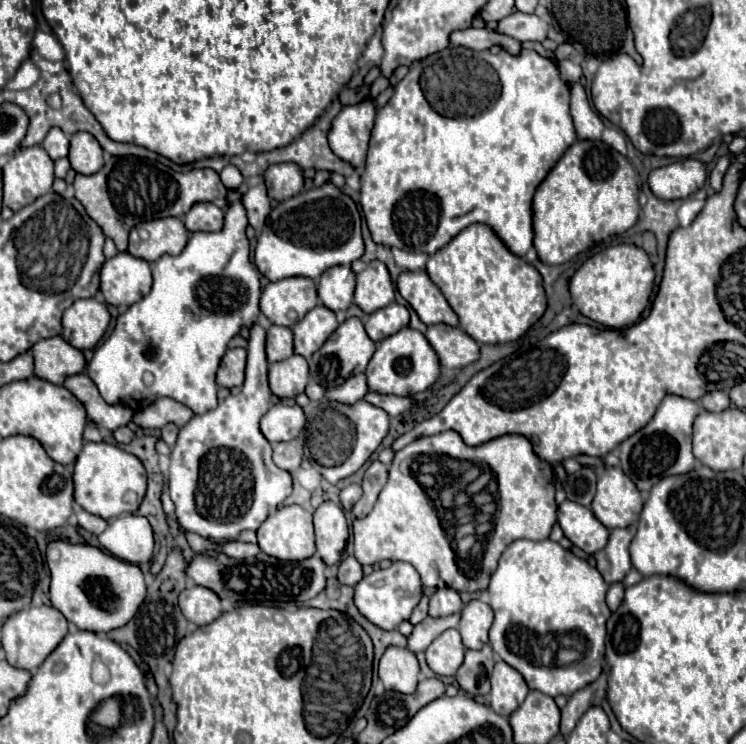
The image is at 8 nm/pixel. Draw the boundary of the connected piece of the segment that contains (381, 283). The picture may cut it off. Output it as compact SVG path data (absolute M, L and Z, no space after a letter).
M372 260L364 272L356 276L354 303L366 314L372 314L394 302L394 286L388 268L380 260Z

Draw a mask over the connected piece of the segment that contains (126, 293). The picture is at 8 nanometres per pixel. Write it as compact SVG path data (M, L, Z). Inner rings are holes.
M128 252L106 260L100 272L100 290L108 304L130 306L144 298L152 288L150 264Z

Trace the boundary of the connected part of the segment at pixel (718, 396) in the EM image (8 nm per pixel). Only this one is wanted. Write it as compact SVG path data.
M714 390L714 392L704 394L704 396L700 398L700 402L702 402L702 406L704 406L706 410L710 410L710 412L722 412L722 410L726 410L726 408L730 406L728 394L726 394L726 392L720 392L720 390Z

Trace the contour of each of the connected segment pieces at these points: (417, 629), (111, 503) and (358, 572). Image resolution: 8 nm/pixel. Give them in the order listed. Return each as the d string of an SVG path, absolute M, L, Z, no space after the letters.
M460 614L446 616L446 618L424 618L420 624L414 626L412 634L408 636L408 650L422 652L430 646L430 642L440 636L448 628L456 628Z
M86 442L74 464L74 500L90 514L104 520L124 512L136 512L146 494L146 470L142 462L108 442Z
M346 556L346 558L340 562L340 566L338 566L338 576L336 576L336 578L338 578L340 584L348 584L348 586L358 584L358 582L364 578L360 562L358 562L354 556Z

